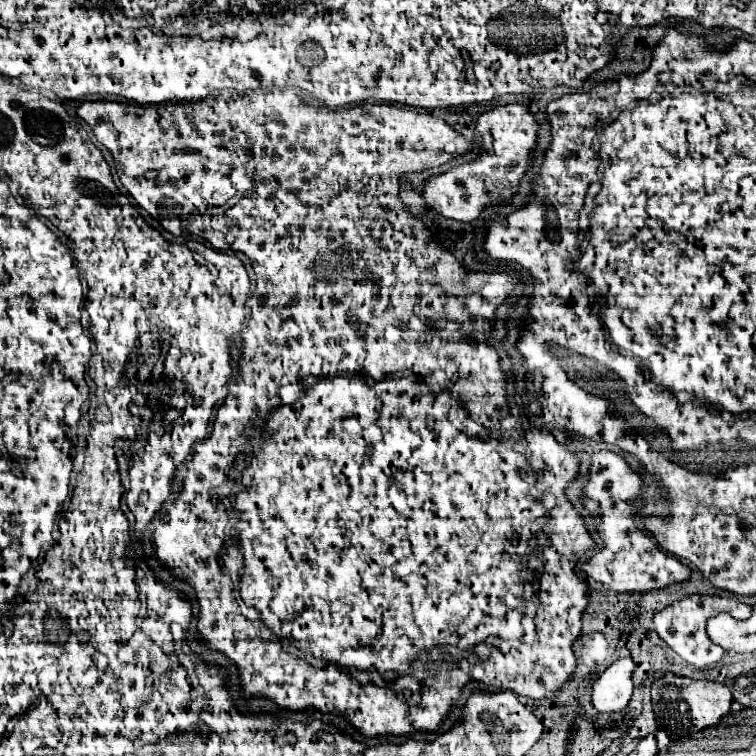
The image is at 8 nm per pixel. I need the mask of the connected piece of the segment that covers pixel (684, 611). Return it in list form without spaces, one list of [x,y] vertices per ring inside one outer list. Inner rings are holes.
[[[691,594],[691,596],[685,596],[683,600],[677,600],[677,602],[665,606],[663,610],[659,610],[653,618],[653,624],[655,624],[655,630],[657,630],[659,638],[667,646],[671,646],[685,662],[689,662],[691,666],[695,666],[699,670],[707,670],[707,668],[713,668],[725,656],[725,650],[721,646],[713,644],[705,634],[705,622],[711,616],[717,616],[721,612],[727,612],[733,618],[743,620],[751,614],[751,606],[747,606],[747,604],[743,604],[735,598],[709,596],[709,594]]]

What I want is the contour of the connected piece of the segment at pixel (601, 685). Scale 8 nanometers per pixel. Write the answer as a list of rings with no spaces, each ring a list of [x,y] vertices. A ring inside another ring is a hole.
[[[615,660],[595,682],[591,704],[597,712],[617,712],[627,706],[633,694],[633,660]]]

